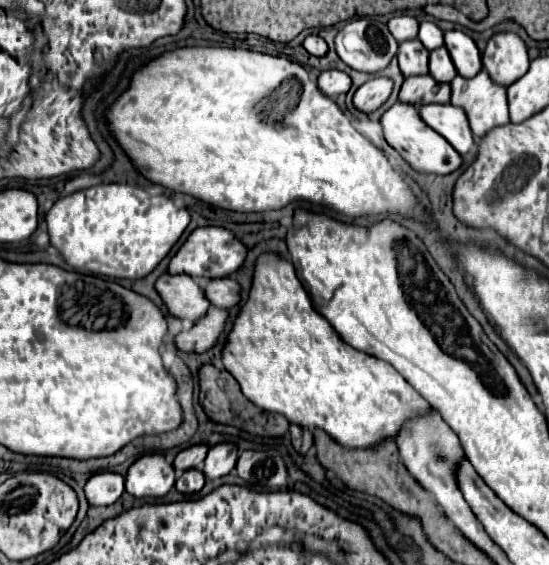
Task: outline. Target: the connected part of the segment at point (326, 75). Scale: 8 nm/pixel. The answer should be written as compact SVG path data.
M326 70L318 76L318 88L326 94L326 96L338 96L338 94L346 94L352 86L352 80L346 72L340 70Z

